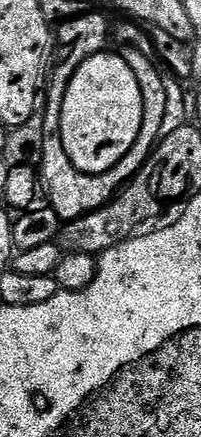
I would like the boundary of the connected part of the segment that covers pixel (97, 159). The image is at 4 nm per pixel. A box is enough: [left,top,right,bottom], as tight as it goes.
[61,53,143,174]

